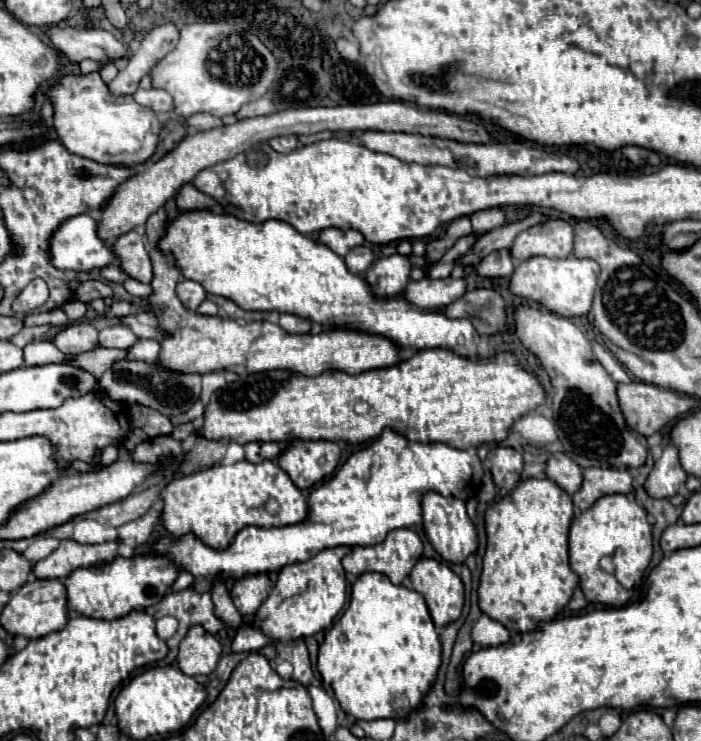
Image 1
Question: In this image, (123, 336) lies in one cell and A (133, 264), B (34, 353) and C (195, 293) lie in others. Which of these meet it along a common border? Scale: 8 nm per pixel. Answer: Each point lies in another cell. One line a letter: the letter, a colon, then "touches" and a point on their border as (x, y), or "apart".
A: apart
B: apart
C: apart

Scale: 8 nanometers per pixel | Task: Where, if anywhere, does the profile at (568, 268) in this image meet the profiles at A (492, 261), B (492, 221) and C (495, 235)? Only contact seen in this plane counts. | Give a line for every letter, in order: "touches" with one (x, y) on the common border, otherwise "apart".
A: touches (513, 271)
B: apart
C: apart

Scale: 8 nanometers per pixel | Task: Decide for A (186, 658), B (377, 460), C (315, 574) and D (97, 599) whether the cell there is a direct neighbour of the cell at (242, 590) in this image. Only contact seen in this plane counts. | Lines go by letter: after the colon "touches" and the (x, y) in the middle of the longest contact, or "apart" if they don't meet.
A: apart
B: touches (252, 573)
C: touches (265, 599)
D: apart

